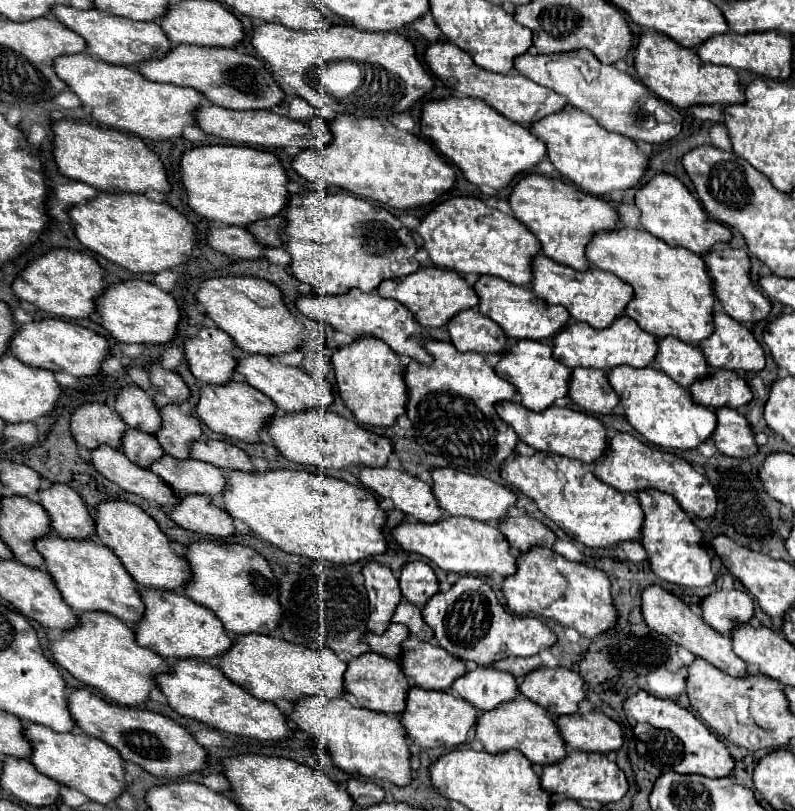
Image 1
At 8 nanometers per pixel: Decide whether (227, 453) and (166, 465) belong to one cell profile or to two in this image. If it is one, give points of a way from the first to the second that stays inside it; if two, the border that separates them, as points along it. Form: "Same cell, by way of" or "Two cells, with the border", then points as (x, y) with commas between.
Two cells, with the border (190, 457), (194, 458), (195, 460), (202, 460), (203, 462), (213, 464), (213, 466), (217, 466), (217, 468), (222, 468), (225, 472)

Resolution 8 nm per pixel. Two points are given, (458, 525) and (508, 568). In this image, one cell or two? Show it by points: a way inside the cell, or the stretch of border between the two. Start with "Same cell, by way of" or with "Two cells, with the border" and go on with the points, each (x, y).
Same cell, by way of (479, 531)

